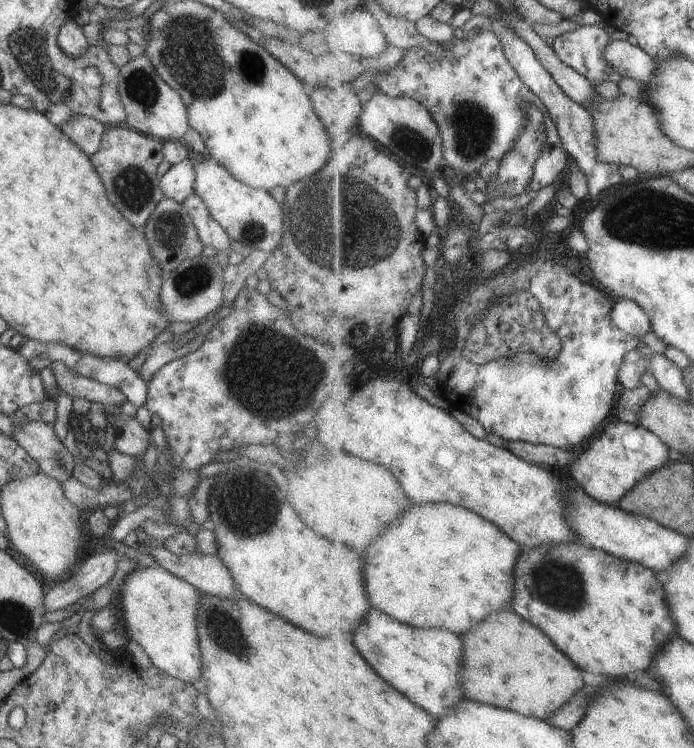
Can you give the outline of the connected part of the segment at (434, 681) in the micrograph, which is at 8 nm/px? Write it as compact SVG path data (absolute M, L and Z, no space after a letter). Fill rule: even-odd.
M372 610L368 618L360 624L356 632L356 644L362 654L370 660L374 668L400 692L410 696L418 706L438 718L444 718L450 708L464 698L464 690L458 680L458 672L462 668L464 656L464 642L462 636L450 630L436 630L436 628L414 628L394 620L386 612ZM372 646L372 654L370 654ZM456 684L456 692L454 692Z

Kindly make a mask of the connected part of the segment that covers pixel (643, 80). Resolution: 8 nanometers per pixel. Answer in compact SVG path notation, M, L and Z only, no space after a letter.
M612 41L605 52L605 59L624 77L638 80L646 88L661 69L661 65L646 49L628 41Z

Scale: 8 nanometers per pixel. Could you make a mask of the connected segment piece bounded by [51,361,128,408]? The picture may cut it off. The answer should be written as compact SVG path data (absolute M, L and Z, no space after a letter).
M52 361L51 368L59 390L69 400L82 398L90 403L102 404L104 408L108 408L110 405L120 408L128 400L127 397L124 397L122 390L96 380L90 380L90 378L84 378L84 376L76 376L74 372L68 372L66 364L62 364L60 361Z

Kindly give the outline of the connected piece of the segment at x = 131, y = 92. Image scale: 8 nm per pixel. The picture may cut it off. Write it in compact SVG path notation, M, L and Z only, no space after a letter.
M146 52L137 58L131 58L128 64L120 67L118 91L128 116L126 125L130 129L162 141L182 141L186 130L190 128L188 110L180 94L156 74L154 64L146 56Z

